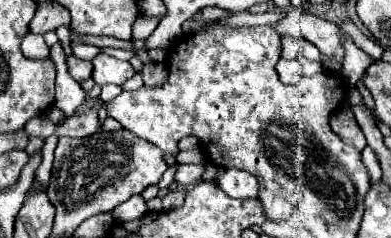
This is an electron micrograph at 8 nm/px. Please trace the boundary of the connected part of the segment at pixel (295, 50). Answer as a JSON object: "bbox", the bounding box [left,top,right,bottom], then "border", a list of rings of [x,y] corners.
{"bbox":[281,38,321,60],"border":[[[281,38],[283,44],[283,58],[297,58],[297,56],[305,56],[309,60],[321,60],[321,52],[317,52],[317,48],[313,48],[313,44],[309,44],[309,40],[301,40],[297,38]]]}

